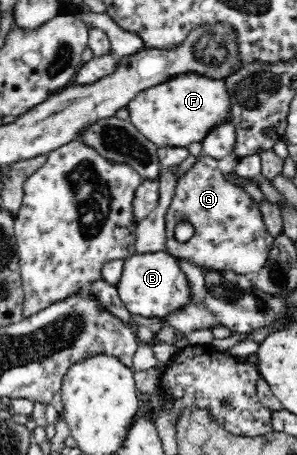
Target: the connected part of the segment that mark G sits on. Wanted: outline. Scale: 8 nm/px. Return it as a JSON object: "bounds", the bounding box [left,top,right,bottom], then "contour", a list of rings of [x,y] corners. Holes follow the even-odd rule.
{"bounds":[164,155,275,276],"contour":[[[203,155],[177,180],[175,192],[164,216],[166,222],[166,252],[178,262],[188,261],[204,271],[225,273],[232,271],[247,276],[258,272],[267,262],[275,238],[266,229],[258,202],[248,192],[230,183],[218,170],[218,162]],[[189,222],[194,227],[194,237],[186,244],[174,239],[175,226]]]}

